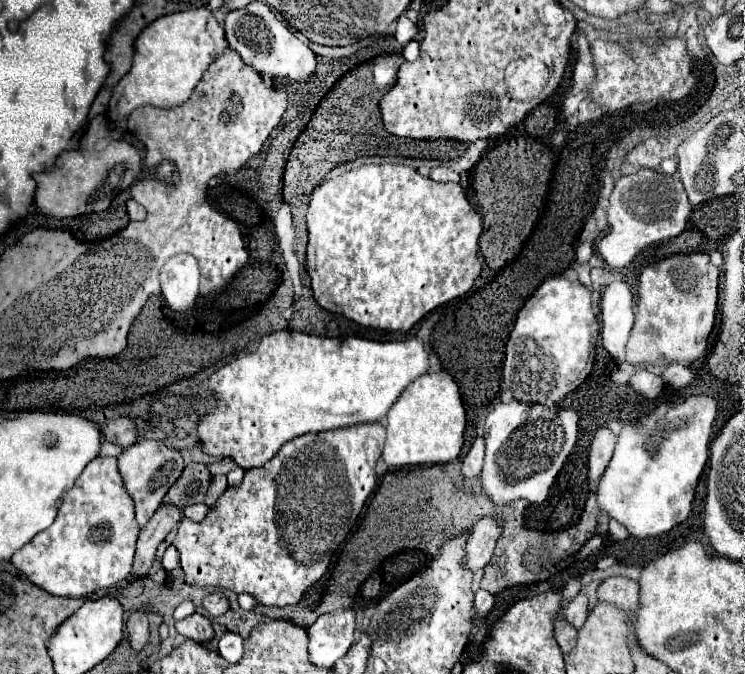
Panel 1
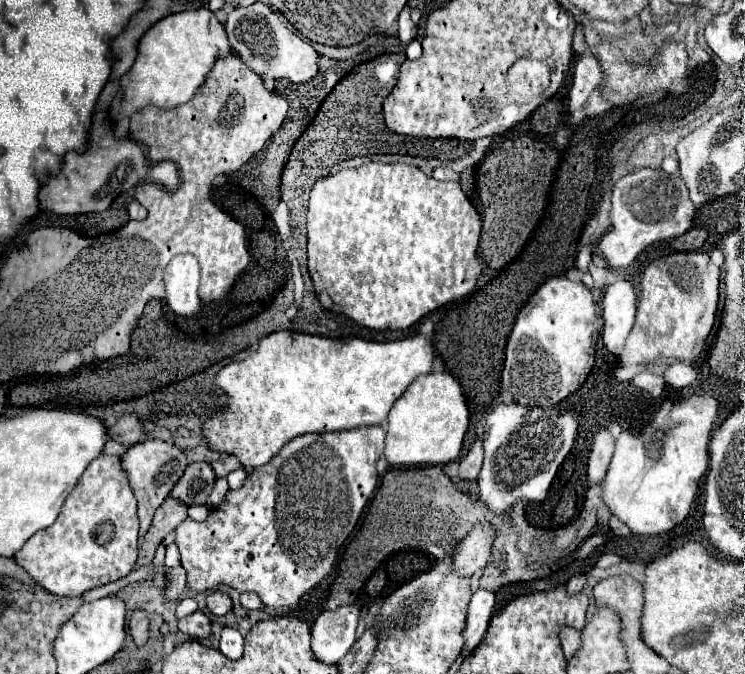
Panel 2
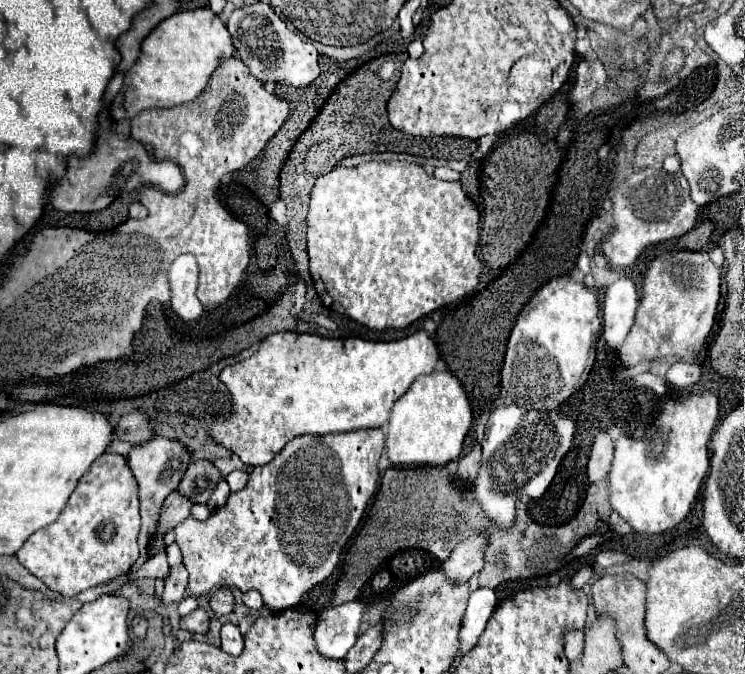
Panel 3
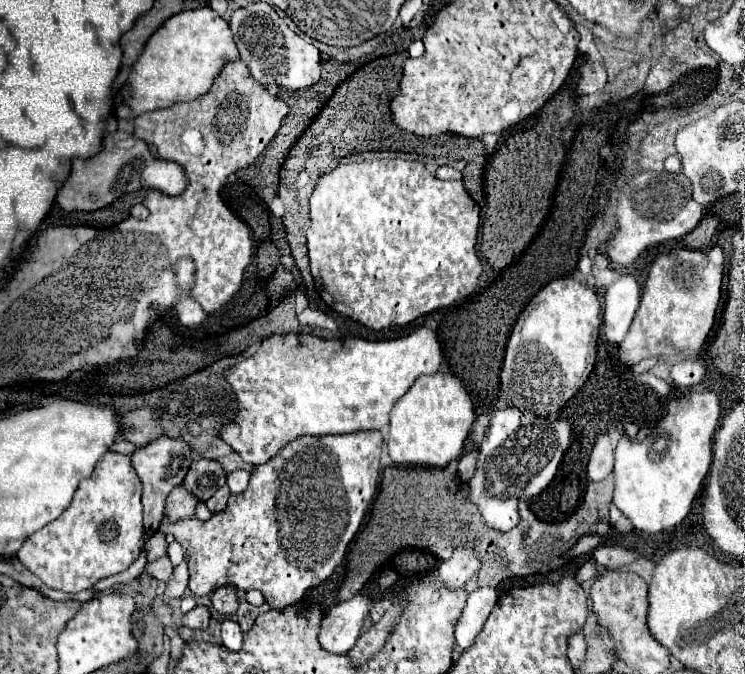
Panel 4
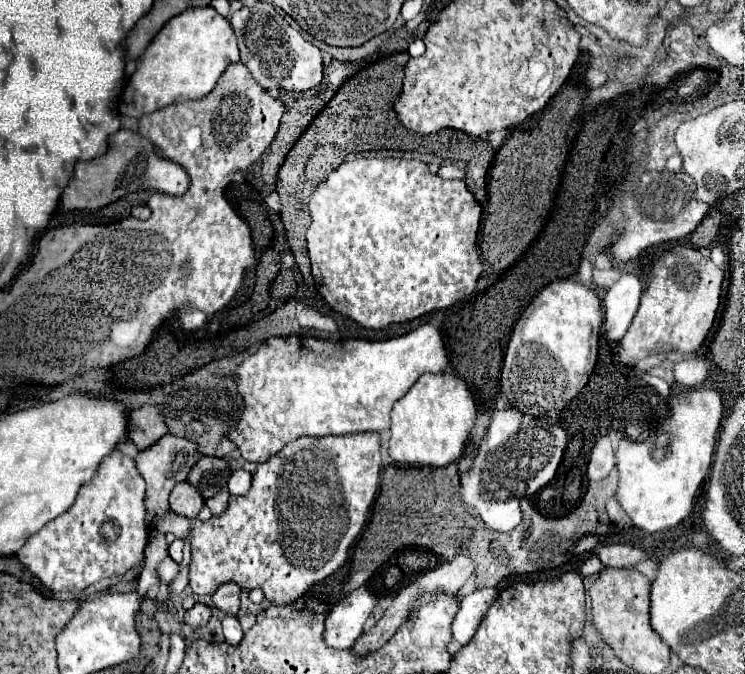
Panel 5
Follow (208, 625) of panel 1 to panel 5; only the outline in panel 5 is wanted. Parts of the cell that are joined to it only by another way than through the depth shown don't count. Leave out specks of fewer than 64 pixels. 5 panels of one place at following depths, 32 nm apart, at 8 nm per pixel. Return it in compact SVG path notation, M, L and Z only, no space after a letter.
M196 602L190 610L186 610L184 622L190 624L190 626L194 626L194 628L198 628L198 626L204 626L210 620L210 616L212 616L212 608L206 606L206 604Z

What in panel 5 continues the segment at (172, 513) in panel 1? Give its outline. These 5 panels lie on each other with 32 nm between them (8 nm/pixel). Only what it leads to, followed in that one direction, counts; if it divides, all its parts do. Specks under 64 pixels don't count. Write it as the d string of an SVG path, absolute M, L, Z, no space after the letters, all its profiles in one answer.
M188 480L176 484L176 488L172 490L172 496L170 496L172 512L186 516L186 518L196 518L202 508L204 508L204 498L202 498L200 490L196 488L196 484L190 484Z

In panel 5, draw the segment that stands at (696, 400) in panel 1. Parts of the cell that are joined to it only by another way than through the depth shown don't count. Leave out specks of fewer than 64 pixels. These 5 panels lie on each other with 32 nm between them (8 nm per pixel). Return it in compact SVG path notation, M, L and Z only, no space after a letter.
M692 388L680 392L670 402L670 418L660 436L646 442L624 438L618 446L618 500L634 526L646 532L660 532L680 524L694 508L694 498L710 466L724 418L722 396L712 388Z

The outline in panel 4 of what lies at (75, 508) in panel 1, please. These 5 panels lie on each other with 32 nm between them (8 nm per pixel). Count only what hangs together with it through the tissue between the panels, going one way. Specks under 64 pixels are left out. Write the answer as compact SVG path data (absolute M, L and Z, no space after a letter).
M108 452L96 464L94 476L80 482L72 504L62 516L32 534L16 556L48 588L74 594L102 578L128 570L142 552L142 538L142 480L130 456Z

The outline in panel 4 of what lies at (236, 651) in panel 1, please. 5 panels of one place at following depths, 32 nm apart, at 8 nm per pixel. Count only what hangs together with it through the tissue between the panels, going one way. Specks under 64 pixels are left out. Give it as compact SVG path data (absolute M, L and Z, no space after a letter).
M232 618L222 620L222 644L228 650L238 650L242 646L242 630L238 622Z

